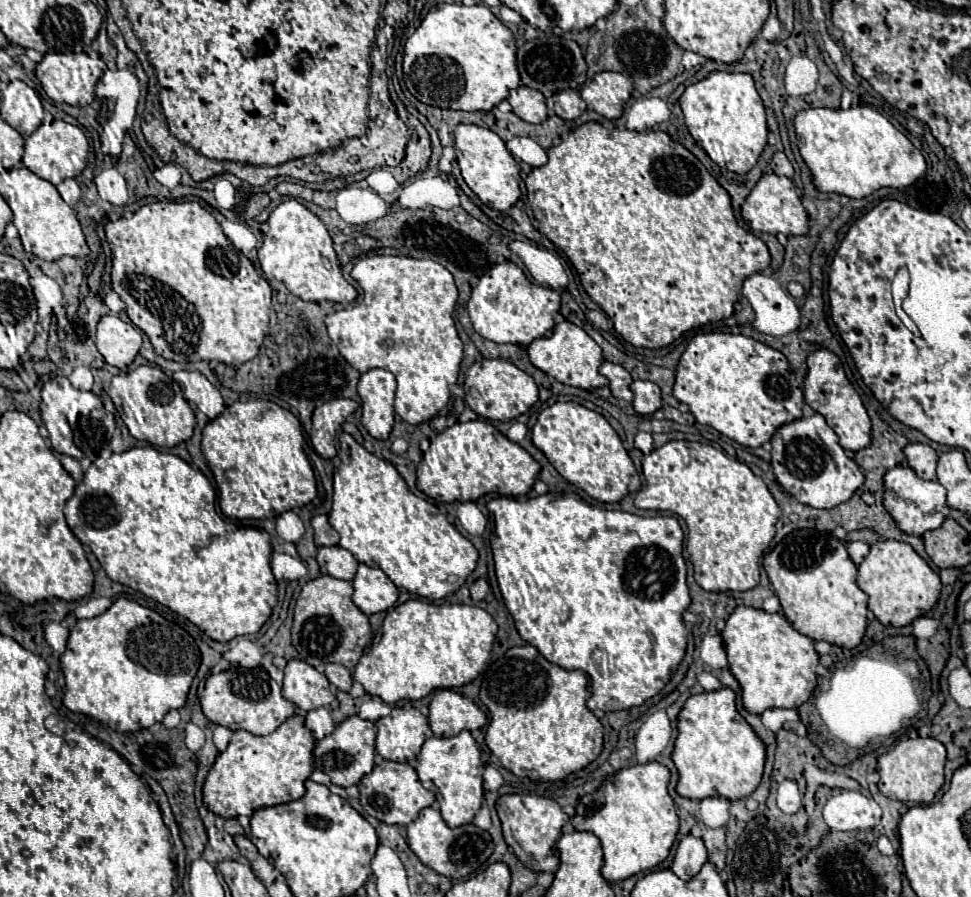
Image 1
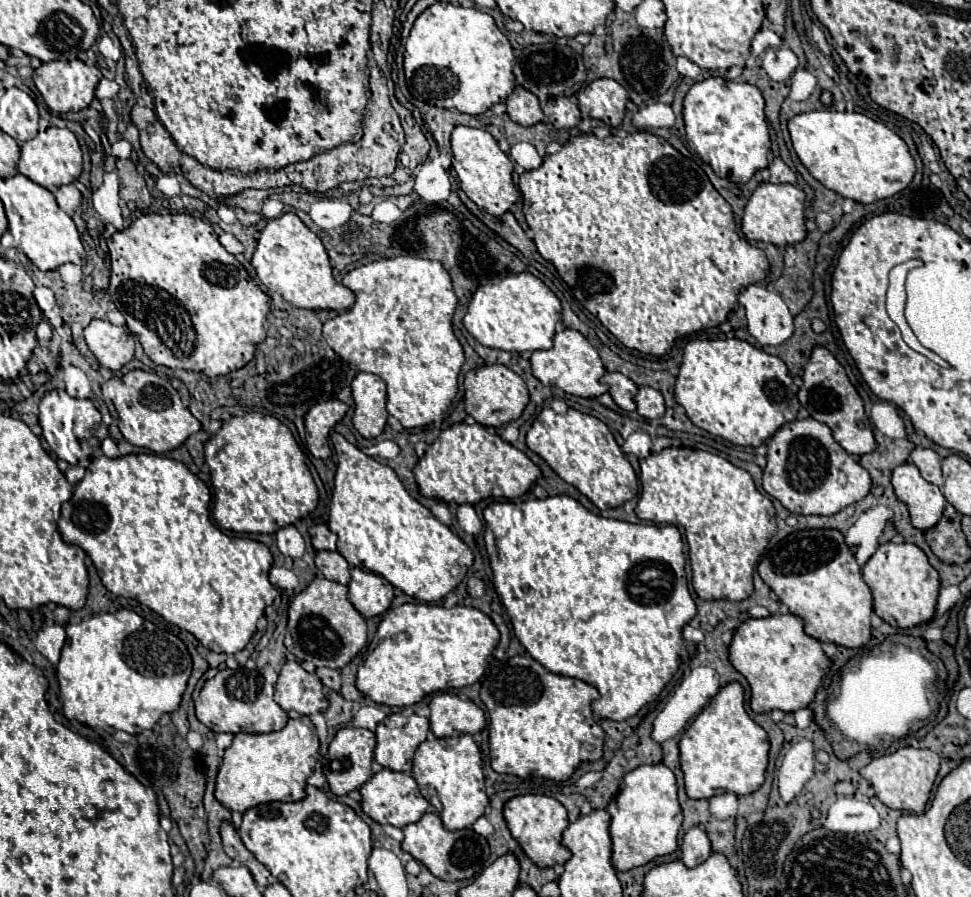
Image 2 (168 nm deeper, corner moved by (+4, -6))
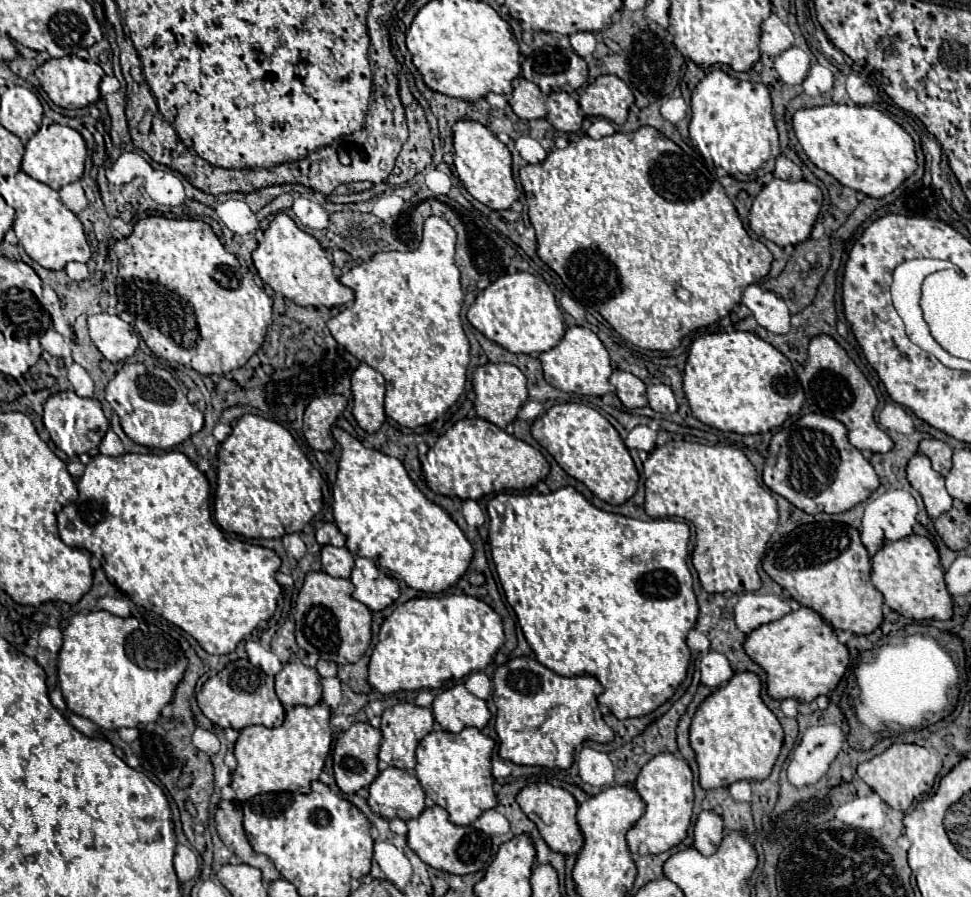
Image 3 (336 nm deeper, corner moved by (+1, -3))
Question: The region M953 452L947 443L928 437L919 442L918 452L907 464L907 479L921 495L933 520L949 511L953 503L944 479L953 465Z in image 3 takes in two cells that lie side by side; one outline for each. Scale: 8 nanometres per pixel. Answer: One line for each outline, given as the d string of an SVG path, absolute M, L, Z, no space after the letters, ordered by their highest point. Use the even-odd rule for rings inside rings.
M928 437L919 442L918 452L929 457L934 471L941 473L943 476L947 476L947 473L949 473L953 465L952 456L954 452L947 443L941 440L939 441L936 438Z
M917 452L907 464L906 476L921 495L931 519L937 519L951 509L953 499L946 489L944 476L933 470L929 457Z

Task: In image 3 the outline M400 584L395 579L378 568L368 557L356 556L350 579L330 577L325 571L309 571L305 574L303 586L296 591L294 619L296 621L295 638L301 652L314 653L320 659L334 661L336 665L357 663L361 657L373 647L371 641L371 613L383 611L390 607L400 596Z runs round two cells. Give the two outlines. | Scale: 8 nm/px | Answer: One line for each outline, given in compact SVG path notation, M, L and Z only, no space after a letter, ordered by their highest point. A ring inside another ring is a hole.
M356 556L350 581L354 586L353 598L372 612L383 611L400 596L397 579L378 568L368 557Z
M309 571L303 586L296 591L295 638L301 652L314 653L336 665L357 663L373 647L371 613L366 605L353 598L350 579L330 577L325 571Z

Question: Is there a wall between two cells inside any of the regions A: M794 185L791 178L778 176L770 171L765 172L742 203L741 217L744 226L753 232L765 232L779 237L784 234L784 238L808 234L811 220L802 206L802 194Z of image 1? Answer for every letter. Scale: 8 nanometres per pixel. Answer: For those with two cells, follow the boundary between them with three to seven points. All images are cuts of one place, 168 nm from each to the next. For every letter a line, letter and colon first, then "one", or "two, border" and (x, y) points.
A: one

